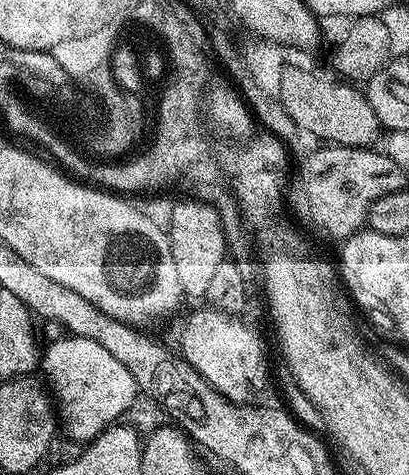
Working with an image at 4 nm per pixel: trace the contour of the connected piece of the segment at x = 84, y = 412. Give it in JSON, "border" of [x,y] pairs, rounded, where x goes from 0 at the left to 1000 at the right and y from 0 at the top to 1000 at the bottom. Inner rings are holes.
{"border":[[[169,703],[154,709],[154,716],[127,718],[115,733],[110,726],[98,749],[98,783],[112,789],[110,806],[147,869],[149,899],[152,893],[161,899],[176,924],[218,931],[257,901],[286,895],[342,827],[323,787],[313,787],[313,779],[303,779],[303,771],[293,771],[254,728],[225,720],[225,712]]]}

